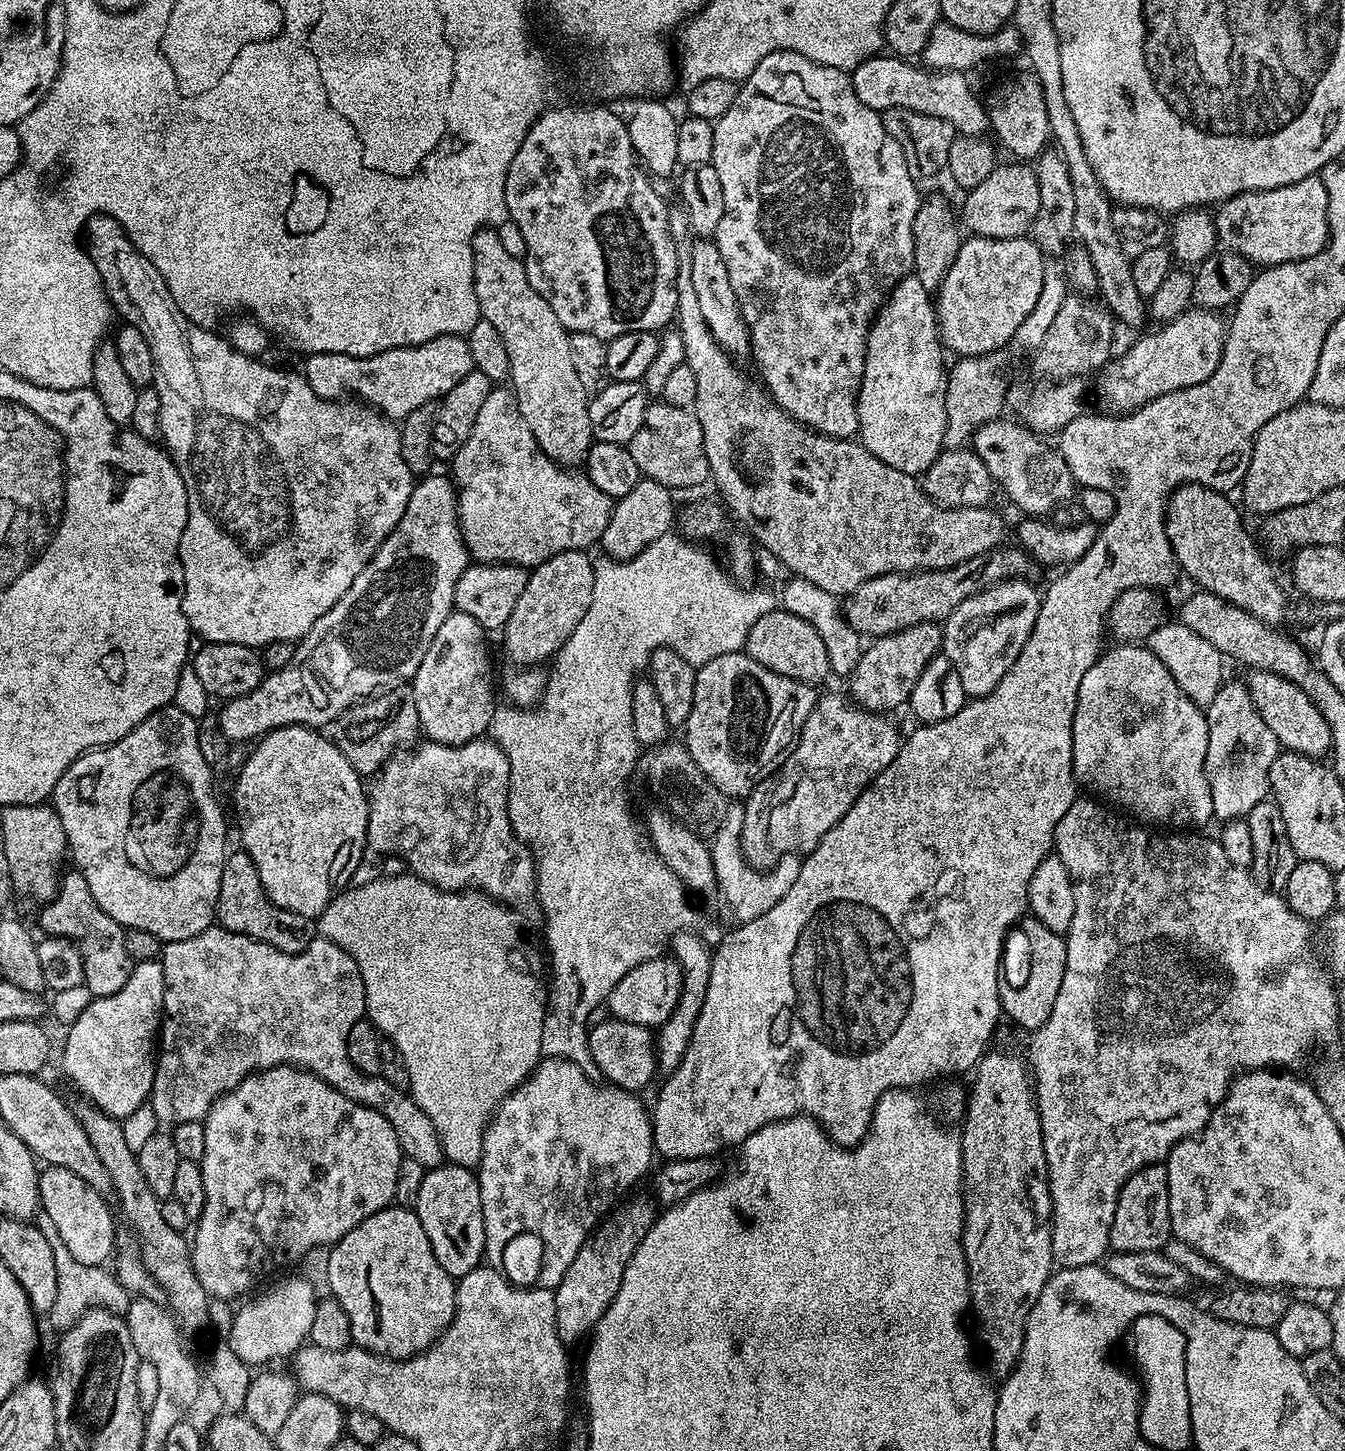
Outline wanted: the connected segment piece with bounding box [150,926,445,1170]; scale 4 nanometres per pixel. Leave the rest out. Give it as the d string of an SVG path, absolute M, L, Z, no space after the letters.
M213 926L202 930L202 934L198 934L194 938L167 941L162 948L162 963L164 966L164 1011L158 1033L156 1073L150 1097L150 1106L161 1125L175 1126L182 1122L203 1121L204 1117L208 1115L212 1103L222 1094L234 1090L238 1086L238 1082L242 1082L250 1073L272 1068L275 1064L291 1064L293 1068L313 1072L318 1078L322 1078L330 1086L334 1086L339 1092L346 1094L346 1098L350 1098L370 1110L378 1110L378 1114L382 1114L382 1118L386 1118L386 1122L390 1122L390 1126L394 1126L394 1134L398 1134L401 1153L414 1158L414 1162L418 1162L425 1170L438 1168L445 1163L438 1130L434 1130L434 1122L430 1122L430 1118L426 1118L424 1111L412 1101L411 1095L403 1088L395 1088L389 1080L384 1079L381 1075L371 1076L358 1070L358 1066L354 1066L354 1062L350 1062L350 1054L346 1054L346 1038L350 1034L350 1026L354 1026L354 1022L363 1020L366 1016L362 974L358 970L354 958L350 958L350 954L346 954L346 950L342 950L334 942L317 938L310 942L310 946L306 946L304 952L283 952L266 942L258 942L249 936L234 934L225 928Z

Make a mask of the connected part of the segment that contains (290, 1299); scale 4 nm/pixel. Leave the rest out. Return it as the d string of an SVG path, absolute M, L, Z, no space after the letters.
M302 1278L284 1280L273 1288L268 1288L257 1300L249 1299L249 1304L241 1303L232 1317L232 1328L227 1333L227 1343L249 1366L264 1366L267 1360L275 1356L291 1357L310 1337L310 1326L314 1326L314 1310L317 1296L309 1284Z

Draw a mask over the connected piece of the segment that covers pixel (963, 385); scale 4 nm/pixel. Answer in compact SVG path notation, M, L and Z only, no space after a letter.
M1003 355L962 356L955 362L948 376L948 389L943 389L946 398L946 430L942 441L945 449L962 448L971 441L972 435L988 420L995 420L1004 408L1004 395L1008 384L1000 373Z

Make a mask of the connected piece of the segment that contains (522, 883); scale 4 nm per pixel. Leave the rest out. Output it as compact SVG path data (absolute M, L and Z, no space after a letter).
M481 738L478 740L471 740L465 744L433 744L431 742L420 742L415 745L414 750L401 750L395 753L389 760L384 762L383 768L380 769L378 775L375 777L374 783L371 785L370 795L368 796L368 843L367 847L372 848L376 852L382 852L385 857L397 856L398 858L405 861L407 864L407 871L414 876L421 876L426 883L432 884L435 888L440 888L444 892L458 892L461 890L475 890L477 892L485 892L488 896L491 896L493 900L515 910L517 913L524 912L528 907L533 907L534 901L536 900L536 857L532 854L532 849L528 847L524 841L516 837L516 832L512 828L512 823L508 817L508 784L512 781L512 775L510 774L510 762L506 758L506 754L498 747L496 741L491 738Z

